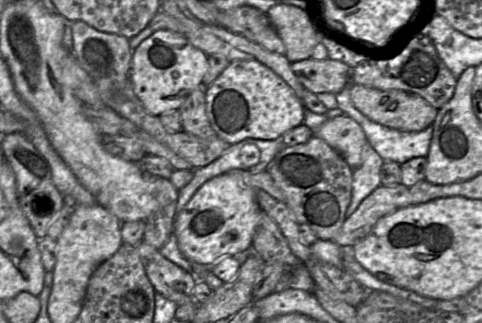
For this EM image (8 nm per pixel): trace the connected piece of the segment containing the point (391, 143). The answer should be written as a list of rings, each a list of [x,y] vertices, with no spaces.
[[[360,111],[357,122],[363,129],[371,147],[384,161],[394,161],[400,165],[415,157],[427,157],[433,127],[430,125],[420,132],[404,132],[391,129],[371,121]]]

